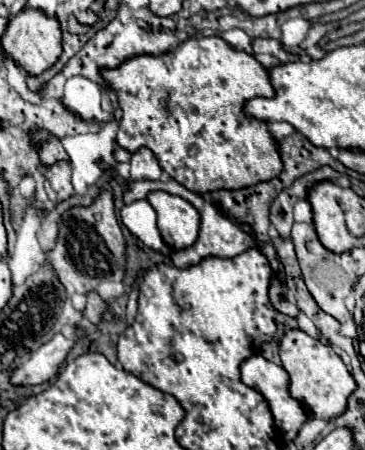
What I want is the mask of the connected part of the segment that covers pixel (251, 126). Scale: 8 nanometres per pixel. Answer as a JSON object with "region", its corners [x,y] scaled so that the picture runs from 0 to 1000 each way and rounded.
{"region":[[[523,82],[523,87],[501,91],[479,113],[463,113],[463,118],[447,118],[447,122],[408,122],[408,118],[370,122],[370,127],[342,131],[332,144],[321,144],[310,153],[277,153],[277,171],[293,180],[299,198],[321,207],[321,224],[326,224],[326,242],[332,242],[332,260],[326,260],[332,269],[326,269],[326,291],[321,291],[321,322],[337,327],[353,340],[370,340],[386,327],[414,331],[425,340],[430,358],[436,358],[441,376],[458,380],[507,420],[534,424],[545,433],[562,433],[562,429],[578,429],[589,420],[655,420],[655,411],[704,411],[710,402],[737,402],[742,393],[759,393],[770,384],[775,362],[764,358],[764,340],[753,340],[753,309],[732,291],[732,278],[721,269],[699,269],[699,264],[688,264],[688,260],[677,260],[666,251],[666,229],[677,220],[742,216],[742,207],[748,207],[742,184],[732,180],[732,153],[721,144],[710,144],[693,122],[633,109],[600,82]]]}

